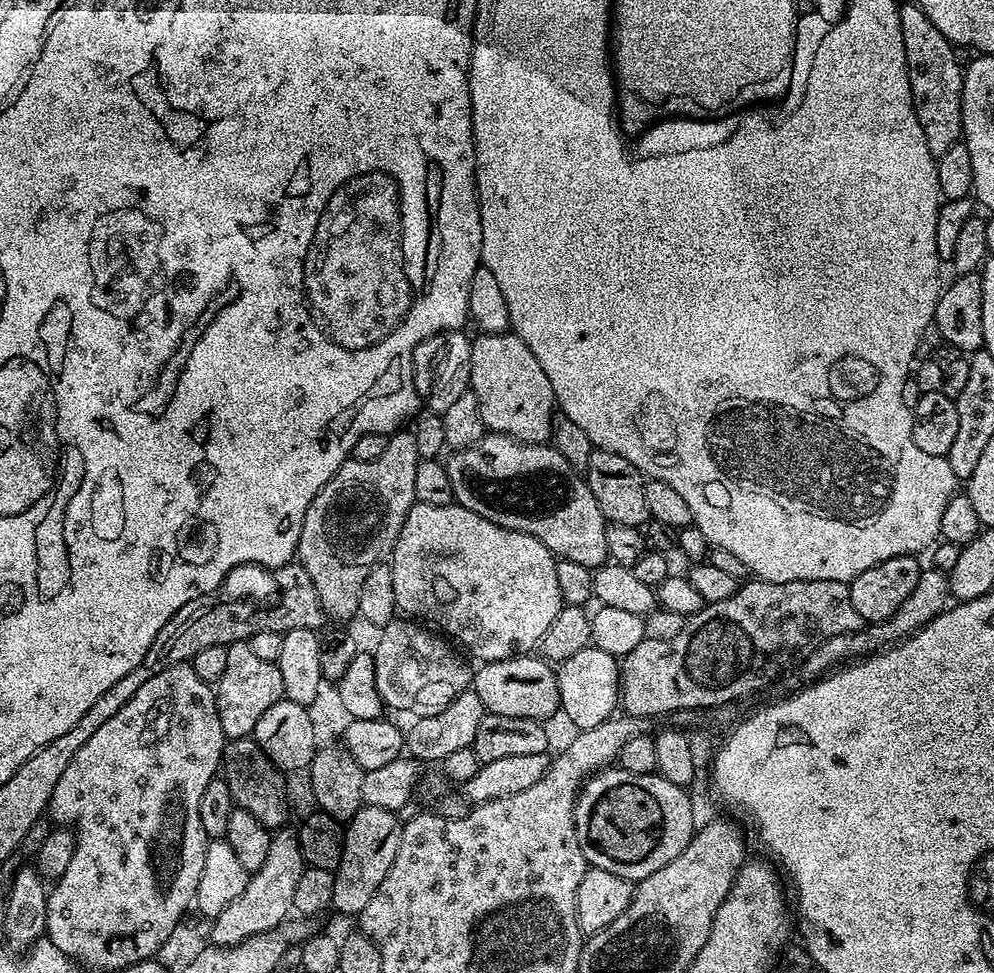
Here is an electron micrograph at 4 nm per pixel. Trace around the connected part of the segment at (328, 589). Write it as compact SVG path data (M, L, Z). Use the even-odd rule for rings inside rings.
M411 431L393 432L388 436L386 451L378 458L345 460L310 502L296 551L298 562L318 590L325 617L344 620L359 613L366 574L391 553L406 514L417 503L414 470L420 459L418 442L414 442Z

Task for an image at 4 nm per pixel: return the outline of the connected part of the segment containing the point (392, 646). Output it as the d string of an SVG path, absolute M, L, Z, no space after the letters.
M393 618L379 629L380 641L374 647L374 678L378 694L391 711L393 708L396 712L409 712L412 718L446 710L458 694L470 688L470 668L468 672L465 657L443 635L427 630L432 631L411 619Z

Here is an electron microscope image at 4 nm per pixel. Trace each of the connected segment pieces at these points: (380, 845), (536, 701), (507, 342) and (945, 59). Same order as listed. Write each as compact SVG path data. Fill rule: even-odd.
M362 806L344 828L344 849L340 865L335 868L334 898L332 908L355 917L374 898L382 878L390 870L400 845L402 820L399 815L378 806Z
M536 654L515 656L509 660L490 660L474 672L474 691L482 698L485 713L502 714L506 718L534 718L547 721L547 716L560 712L560 695L556 668Z
M511 330L477 337L472 340L470 354L470 391L478 398L485 429L503 432L524 444L549 443L558 409L550 378L538 358L530 354L530 346Z
M914 2L901 3L898 8L902 26L902 42L906 50L906 66L910 94L916 116L926 134L926 146L930 146L932 155L939 158L961 139L964 131L962 122L962 86L964 68L954 58L954 45L945 38L942 30L922 14Z

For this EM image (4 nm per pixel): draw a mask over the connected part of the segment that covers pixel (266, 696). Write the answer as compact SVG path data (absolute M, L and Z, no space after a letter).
M248 643L230 644L226 648L226 671L222 673L220 681L214 685L216 694L216 705L218 706L218 722L222 722L222 730L228 740L243 740L251 737L258 726L258 718L270 710L274 702L281 700L284 694L282 686L282 674L278 670L276 663L271 664L263 658L258 658L250 650Z

